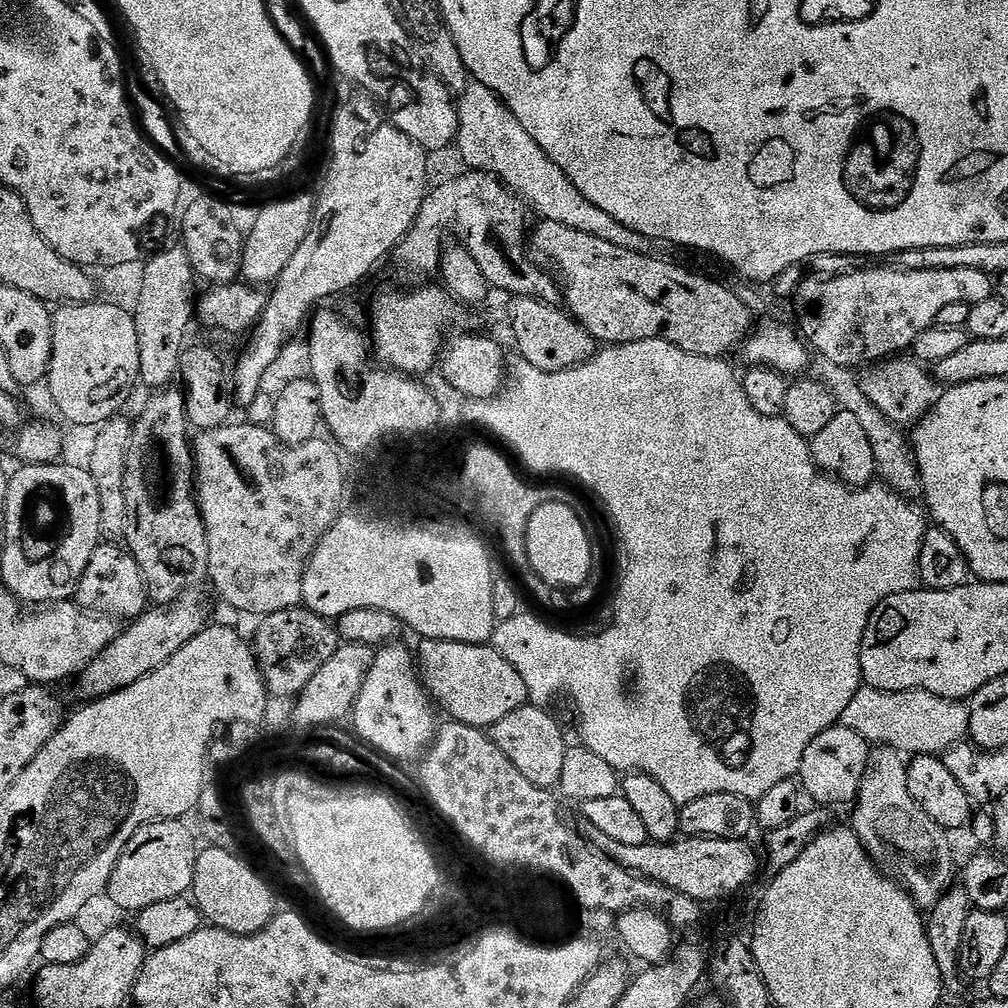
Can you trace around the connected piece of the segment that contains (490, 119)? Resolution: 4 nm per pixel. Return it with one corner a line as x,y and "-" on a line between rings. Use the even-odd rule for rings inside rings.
469,83
468,89
459,93
456,113
460,128
456,132
454,144
460,147
465,169
488,172
495,176
512,189
525,205
530,206
535,215
537,212
537,217
550,222
562,222
562,226
570,226
570,230
594,234
594,238
614,242
614,246
622,246
631,252
641,251
642,237
622,226
622,222
610,218
606,210
598,210
590,198
583,196
578,186
570,182
568,175
540,149
534,138
522,130
522,124
518,118
514,118
512,111
486,86

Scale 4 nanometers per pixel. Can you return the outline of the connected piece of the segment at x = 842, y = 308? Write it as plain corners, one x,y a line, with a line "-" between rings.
892,266
892,268
859,268
860,267
857,267
851,272
846,272
843,276
834,276
828,279
821,278
822,280
805,279
800,287
797,288
794,295
796,312
800,315
800,324
798,323
798,328
802,333
803,339
807,341
815,351
817,348
817,350
824,355
823,359
825,361
836,362
838,366
851,368
853,370
860,370
865,366
874,365
880,361
899,357
901,354
907,353
909,349
911,349
914,341
918,338
918,334
922,334
927,328
933,327
938,318
938,314
941,313
946,306
951,306
954,303
974,305
978,302
986,302
986,298
990,298
994,294
993,277
982,270
959,268
958,270
914,270
913,272
907,272
898,266

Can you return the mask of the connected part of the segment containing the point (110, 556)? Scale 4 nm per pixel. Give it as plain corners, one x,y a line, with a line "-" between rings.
101,542
94,554
90,554
90,566
86,566
82,582
78,582
74,600
86,612
94,612
97,616
115,616
128,622
144,615
150,608
148,587
138,562
127,547
107,542

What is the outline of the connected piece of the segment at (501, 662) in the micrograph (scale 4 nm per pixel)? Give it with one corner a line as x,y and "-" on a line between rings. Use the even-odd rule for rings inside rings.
421,639
419,643
419,648
418,646
416,648
416,657
420,677
433,701
439,707
441,705
455,723
482,729
491,728
499,719
506,718
506,715
529,703
526,682
523,681
518,670
502,658
491,645
475,645
440,639

